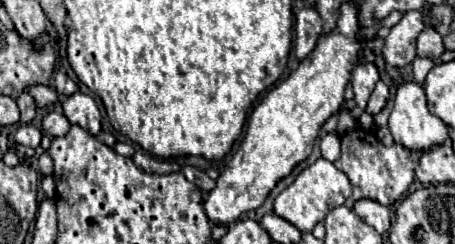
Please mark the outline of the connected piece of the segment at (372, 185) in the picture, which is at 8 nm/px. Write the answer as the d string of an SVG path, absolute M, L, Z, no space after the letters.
M356 128L356 130L348 130L342 136L342 154L334 162L334 166L348 176L352 184L350 198L354 202L360 198L370 198L380 204L394 204L412 184L416 160L418 156L412 150L406 150L400 144L384 146L382 142L378 142L378 138L372 132Z

